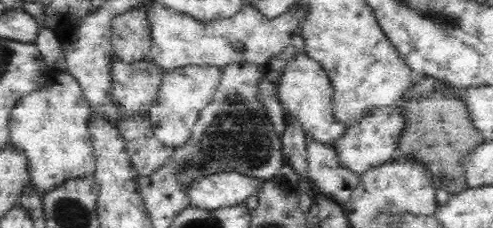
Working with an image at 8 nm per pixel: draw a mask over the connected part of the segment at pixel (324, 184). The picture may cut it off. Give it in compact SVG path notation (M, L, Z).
M312 143L307 146L310 176L318 194L343 205L356 186L358 177L342 170L328 144Z

